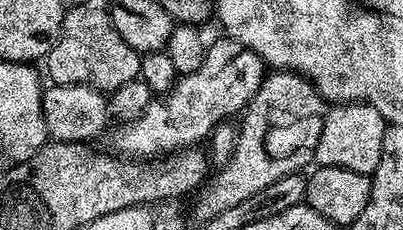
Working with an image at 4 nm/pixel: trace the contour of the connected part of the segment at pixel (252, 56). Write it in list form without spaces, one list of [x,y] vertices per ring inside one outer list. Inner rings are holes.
[[[224,35],[218,37],[218,41],[210,40],[208,42],[203,55],[203,63],[199,63],[199,67],[194,73],[180,74],[174,80],[168,93],[160,99],[150,101],[149,106],[135,120],[128,122],[122,128],[125,130],[117,137],[118,150],[116,149],[116,152],[118,154],[129,159],[161,159],[157,157],[163,156],[164,153],[176,155],[182,149],[195,147],[204,142],[213,132],[214,127],[228,122],[233,119],[233,116],[236,118],[245,106],[251,103],[251,99],[255,99],[255,95],[261,90],[261,84],[267,76],[265,60],[255,51],[251,51],[251,47],[243,47],[243,43],[239,43],[235,39]]]

